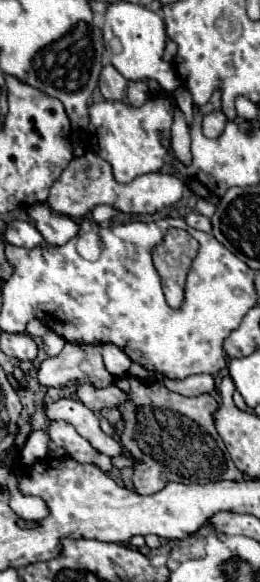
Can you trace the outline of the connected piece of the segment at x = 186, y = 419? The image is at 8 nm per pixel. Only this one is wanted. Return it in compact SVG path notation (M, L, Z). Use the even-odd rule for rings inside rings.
M132 374L116 378L114 384L128 394L128 400L118 406L124 420L120 442L136 460L132 480L138 494L154 494L168 482L192 484L210 480L244 480L244 474L234 466L234 460L214 428L212 414L218 408L218 402L210 394L186 398L168 390L162 382L144 382ZM144 454L162 468L144 468Z

